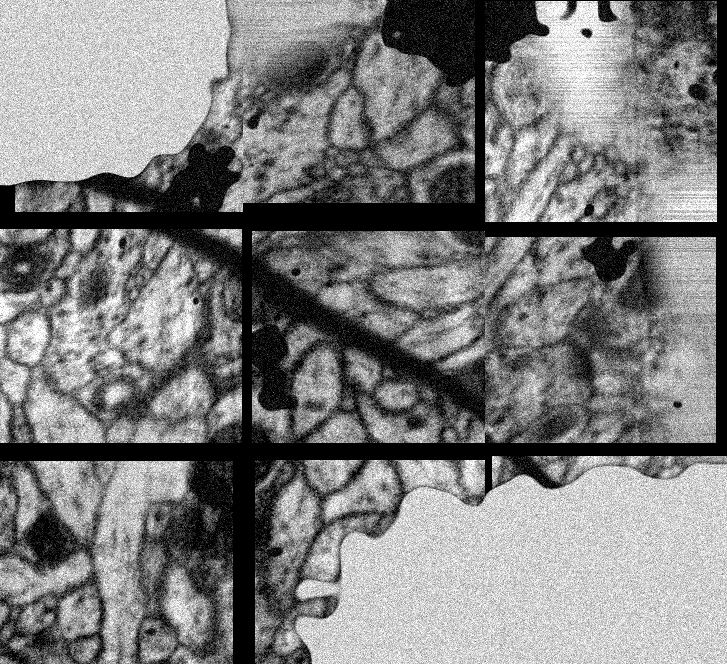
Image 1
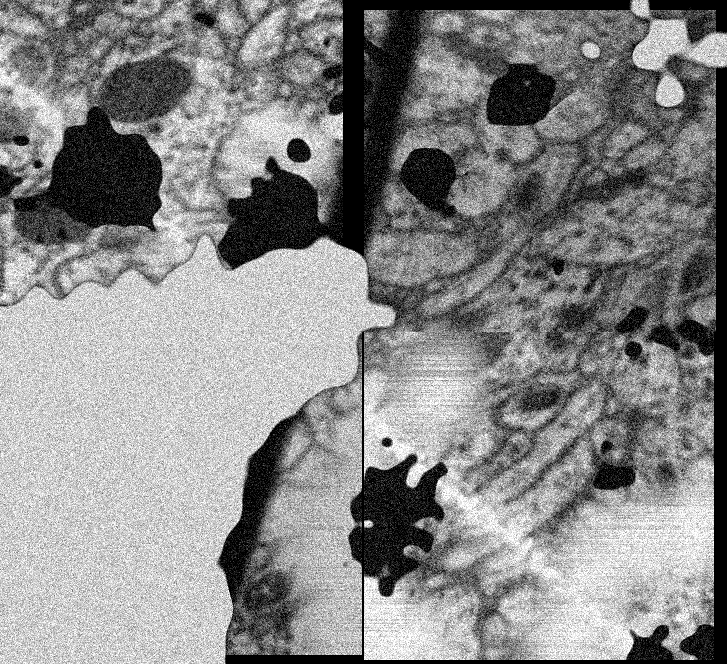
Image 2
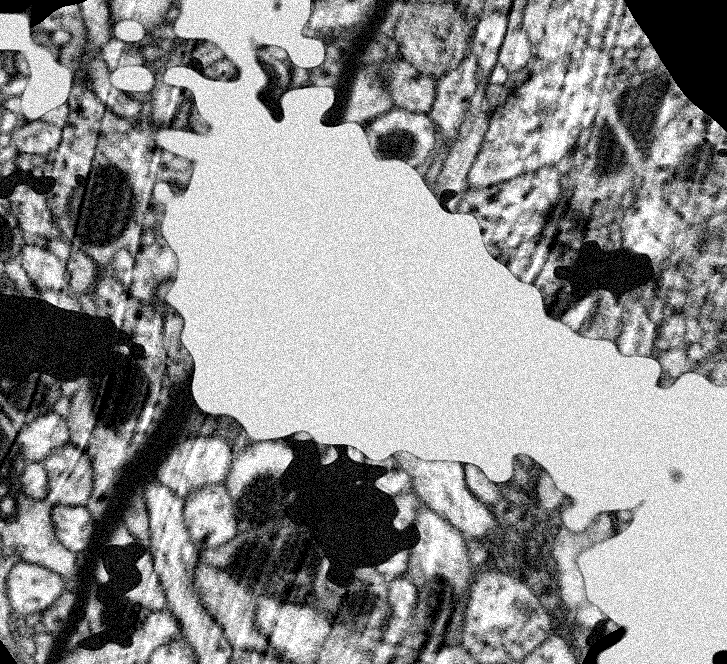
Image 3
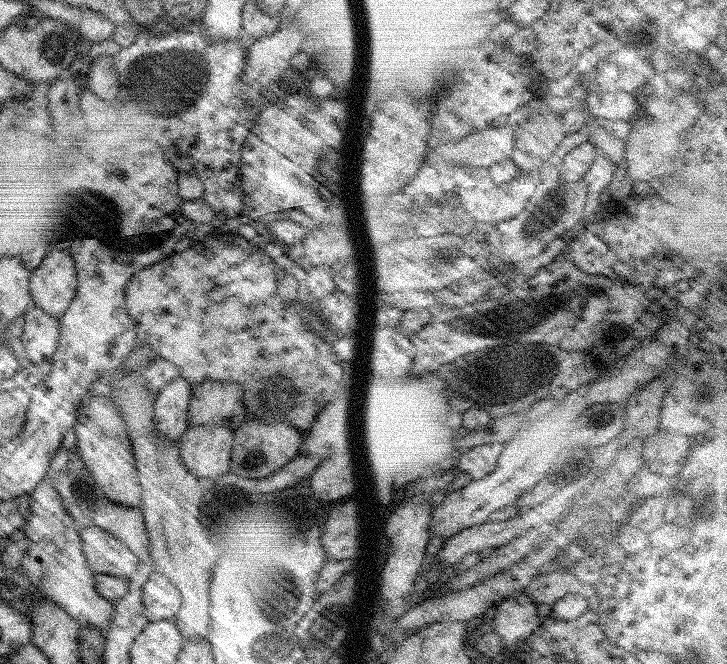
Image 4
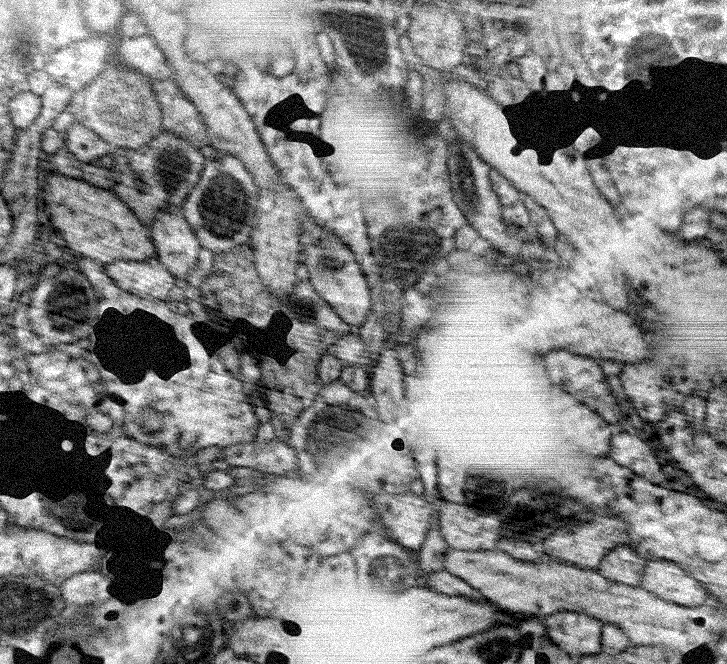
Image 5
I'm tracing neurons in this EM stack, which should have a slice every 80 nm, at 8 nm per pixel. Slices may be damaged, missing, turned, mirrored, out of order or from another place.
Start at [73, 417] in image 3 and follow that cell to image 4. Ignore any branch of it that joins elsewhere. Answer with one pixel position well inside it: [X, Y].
[101, 203]

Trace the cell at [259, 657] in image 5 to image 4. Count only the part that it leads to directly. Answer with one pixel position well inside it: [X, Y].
[53, 283]

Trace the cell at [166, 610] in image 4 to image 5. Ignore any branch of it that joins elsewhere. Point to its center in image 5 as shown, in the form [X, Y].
[624, 566]

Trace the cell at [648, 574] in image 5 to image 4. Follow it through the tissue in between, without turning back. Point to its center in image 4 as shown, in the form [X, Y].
[154, 651]

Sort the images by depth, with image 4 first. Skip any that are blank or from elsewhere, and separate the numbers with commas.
4, 2, 3, 1, 5

